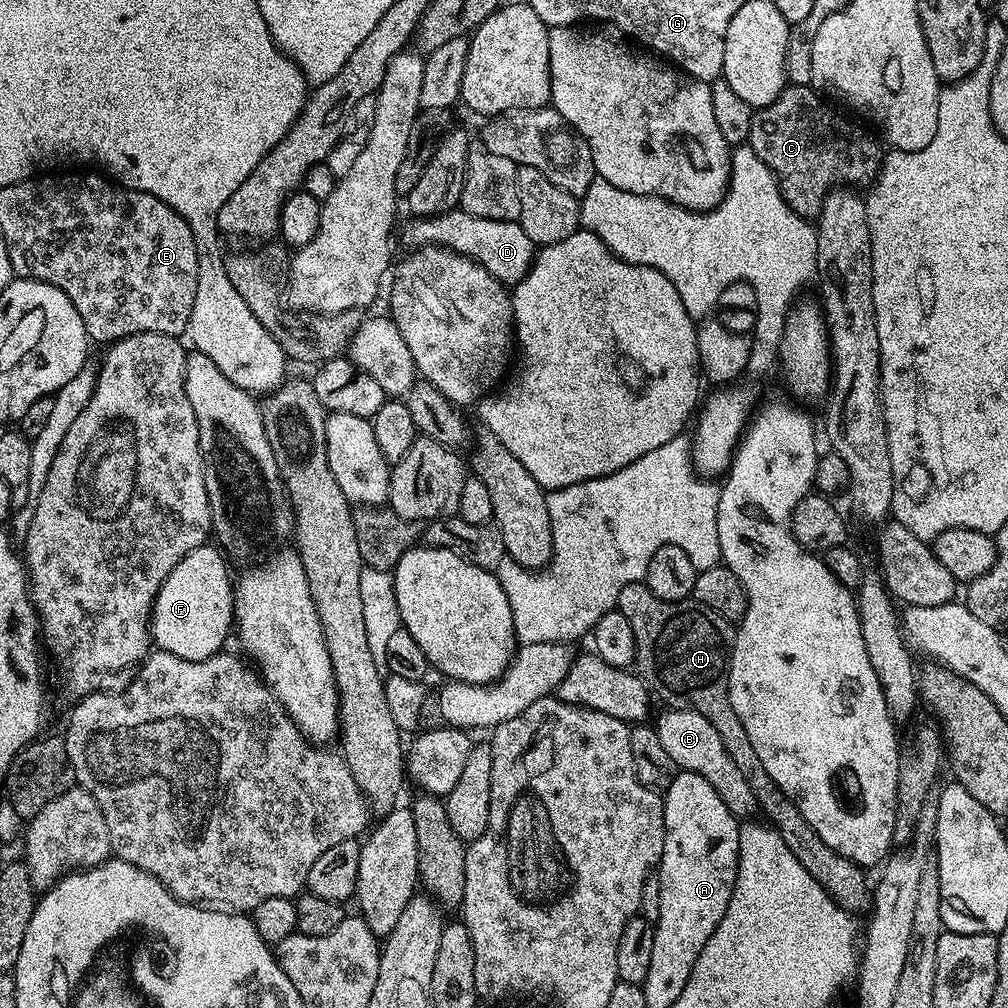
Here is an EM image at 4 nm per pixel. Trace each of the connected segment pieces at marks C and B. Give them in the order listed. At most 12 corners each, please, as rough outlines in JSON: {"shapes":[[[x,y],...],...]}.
{"shapes":[[[815,87],[752,113],[747,147],[790,210],[871,185],[881,141]],[[691,706],[654,721],[677,769],[738,818],[758,805],[722,734]]]}

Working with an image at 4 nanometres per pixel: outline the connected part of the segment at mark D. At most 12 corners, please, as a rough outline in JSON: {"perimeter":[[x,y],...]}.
{"perimeter":[[463,210],[411,221],[416,246],[472,257],[505,286],[538,245],[514,220]]}

